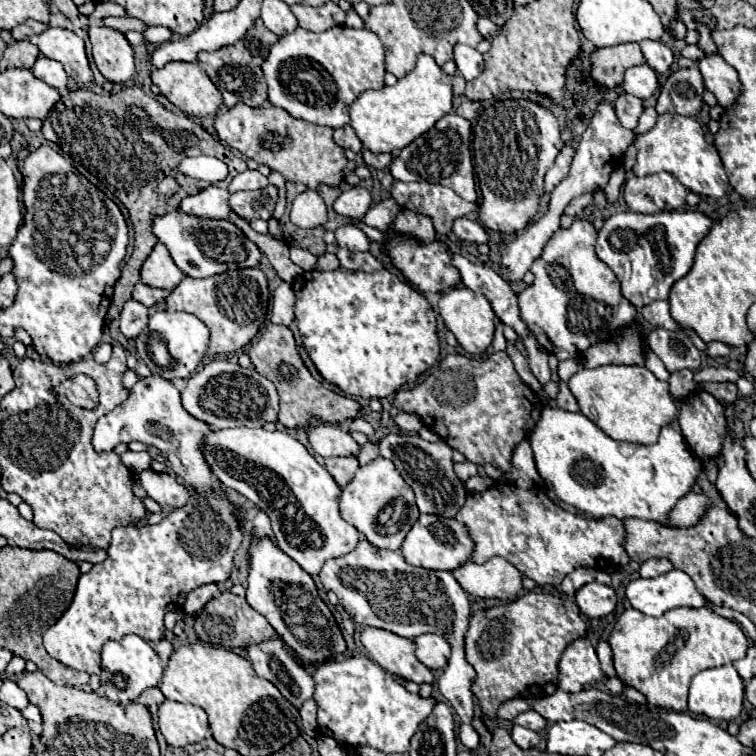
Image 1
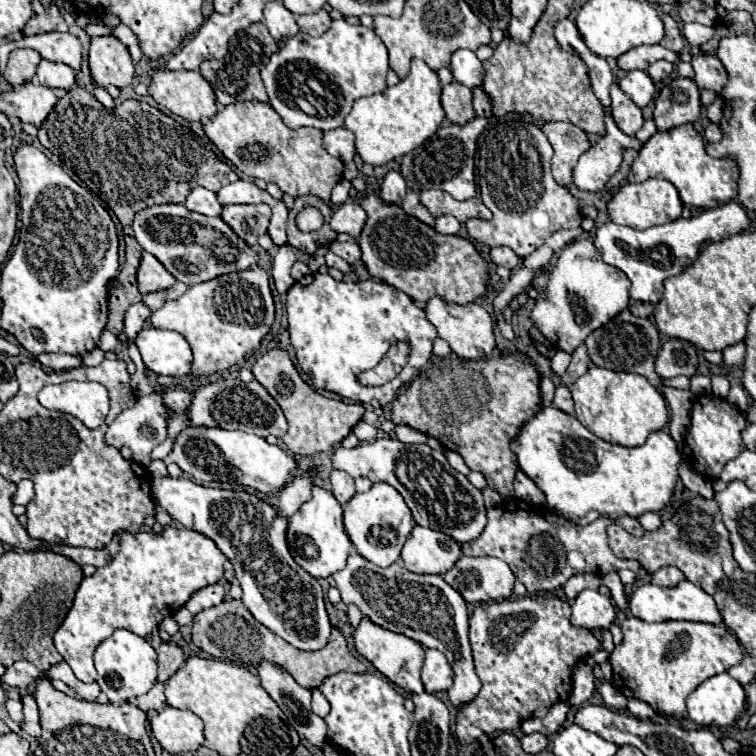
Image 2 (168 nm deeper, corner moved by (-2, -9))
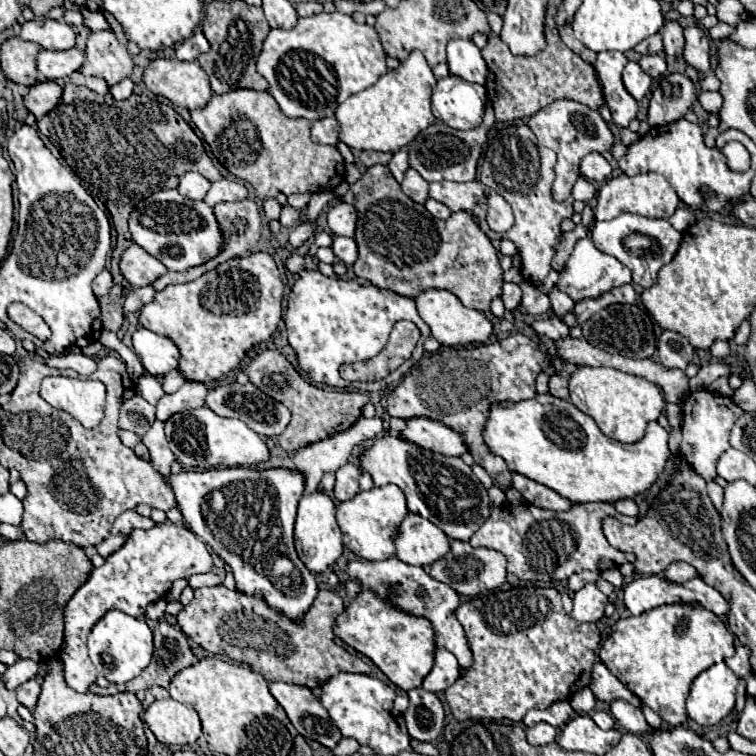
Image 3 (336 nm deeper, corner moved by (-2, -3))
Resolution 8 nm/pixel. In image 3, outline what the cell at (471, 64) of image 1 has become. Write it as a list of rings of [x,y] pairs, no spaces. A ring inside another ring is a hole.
[[[452,40],[446,52],[448,52],[448,68],[454,76],[484,86],[488,68],[480,54],[480,48],[472,40]]]

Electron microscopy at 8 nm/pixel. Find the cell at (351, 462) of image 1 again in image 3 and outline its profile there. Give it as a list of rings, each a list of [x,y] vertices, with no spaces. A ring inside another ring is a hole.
[[[342,466],[336,470],[336,484],[334,484],[334,496],[340,502],[346,502],[354,498],[360,492],[358,486],[360,470],[356,466]]]

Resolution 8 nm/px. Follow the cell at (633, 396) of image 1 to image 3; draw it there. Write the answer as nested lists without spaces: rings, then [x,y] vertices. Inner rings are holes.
[[[580,366],[570,376],[570,402],[584,414],[592,416],[598,428],[608,438],[626,444],[638,442],[644,436],[648,422],[658,420],[666,404],[662,392],[652,382],[604,366],[600,368]]]

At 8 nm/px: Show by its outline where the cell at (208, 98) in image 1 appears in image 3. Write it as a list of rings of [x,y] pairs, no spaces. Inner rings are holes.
[[[158,58],[146,66],[144,84],[150,92],[188,110],[206,106],[206,102],[214,96],[206,72],[198,66],[198,62]]]

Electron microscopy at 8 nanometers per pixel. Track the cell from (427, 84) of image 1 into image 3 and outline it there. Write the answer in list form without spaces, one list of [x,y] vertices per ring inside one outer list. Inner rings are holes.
[[[410,52],[410,56],[400,62],[396,70],[388,70],[376,84],[350,96],[336,108],[336,120],[340,124],[338,138],[354,150],[396,152],[404,148],[416,138],[418,132],[436,120],[430,110],[430,94],[434,84],[436,78],[422,52]]]

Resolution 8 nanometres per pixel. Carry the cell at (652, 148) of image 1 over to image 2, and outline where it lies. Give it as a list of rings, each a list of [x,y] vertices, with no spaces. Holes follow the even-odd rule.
[[[682,124],[672,130],[658,130],[638,152],[628,182],[644,182],[648,178],[670,180],[686,206],[696,208],[716,208],[736,198],[736,182],[738,168],[734,168],[734,160],[718,160],[706,154],[704,136],[692,126]]]

